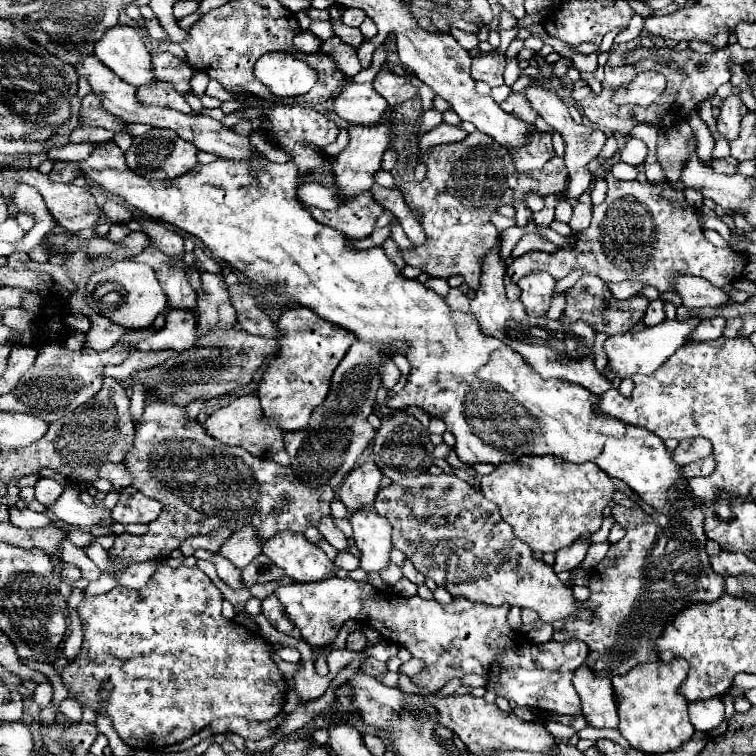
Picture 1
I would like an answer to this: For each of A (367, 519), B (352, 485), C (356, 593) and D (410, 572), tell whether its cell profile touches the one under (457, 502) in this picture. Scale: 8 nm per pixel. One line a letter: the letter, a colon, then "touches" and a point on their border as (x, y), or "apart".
A: touches (388, 522)
B: touches (375, 496)
C: touches (481, 602)
D: touches (416, 568)

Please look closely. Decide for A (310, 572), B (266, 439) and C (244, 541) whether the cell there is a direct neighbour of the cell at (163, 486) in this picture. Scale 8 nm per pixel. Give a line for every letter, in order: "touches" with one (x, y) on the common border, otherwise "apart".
A: touches (281, 532)
B: touches (241, 447)
C: touches (252, 530)

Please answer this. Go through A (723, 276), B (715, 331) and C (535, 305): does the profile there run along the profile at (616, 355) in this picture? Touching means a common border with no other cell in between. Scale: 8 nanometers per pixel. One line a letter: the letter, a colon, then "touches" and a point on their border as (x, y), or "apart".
A: apart
B: touches (691, 331)
C: apart

